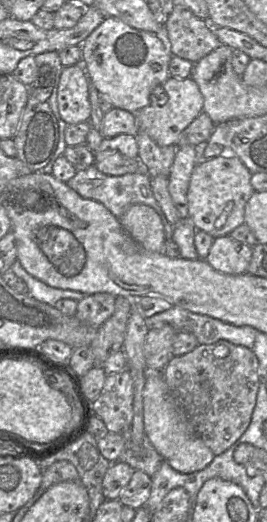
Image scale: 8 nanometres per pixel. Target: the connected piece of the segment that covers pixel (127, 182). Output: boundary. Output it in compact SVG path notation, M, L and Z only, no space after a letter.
M91 165L84 170L78 170L76 174L66 183L81 197L95 200L104 205L118 219L123 215L126 209L133 204L145 204L152 207L162 220L166 241L171 241L174 226L168 222L163 210L156 201L152 192L150 181L151 178L145 172L111 176L100 172L94 165Z

